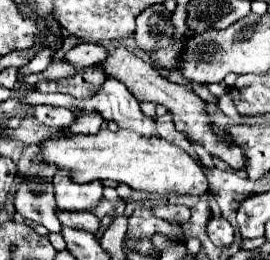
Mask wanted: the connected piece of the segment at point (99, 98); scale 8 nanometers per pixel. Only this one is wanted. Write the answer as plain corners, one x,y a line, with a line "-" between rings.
107,77
101,85
101,89
89,97
89,99
73,99
69,95
61,95
61,93
39,93
39,91
33,91
33,89
23,89
21,91
21,97
19,97
21,103
27,103
27,105
41,105
41,103
47,103
47,105
55,105
55,107
65,107
69,109
73,115
85,115
85,113
99,113
105,121
115,121
121,129
131,129
139,135
155,135
155,123
145,117
139,109
139,101
127,91
127,87
113,79
113,77

